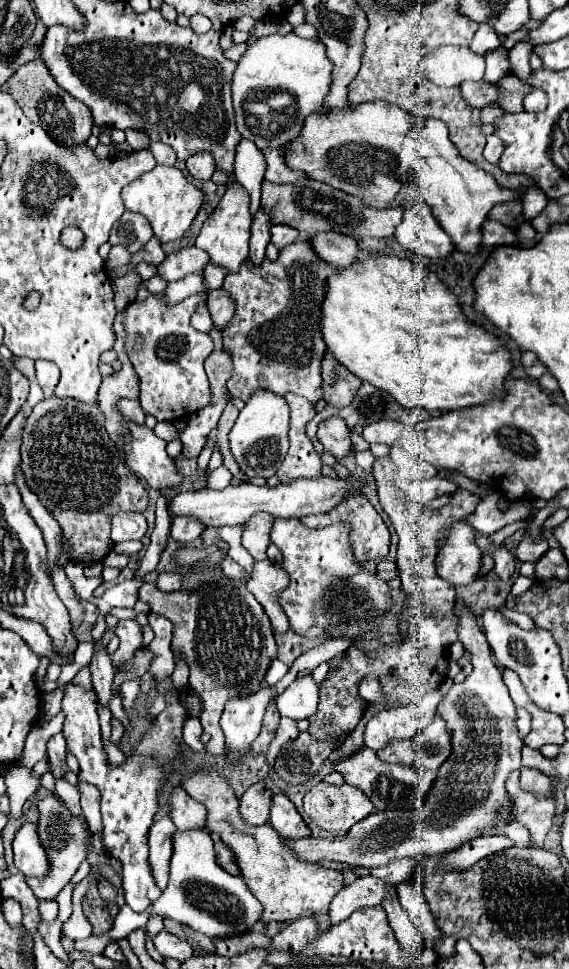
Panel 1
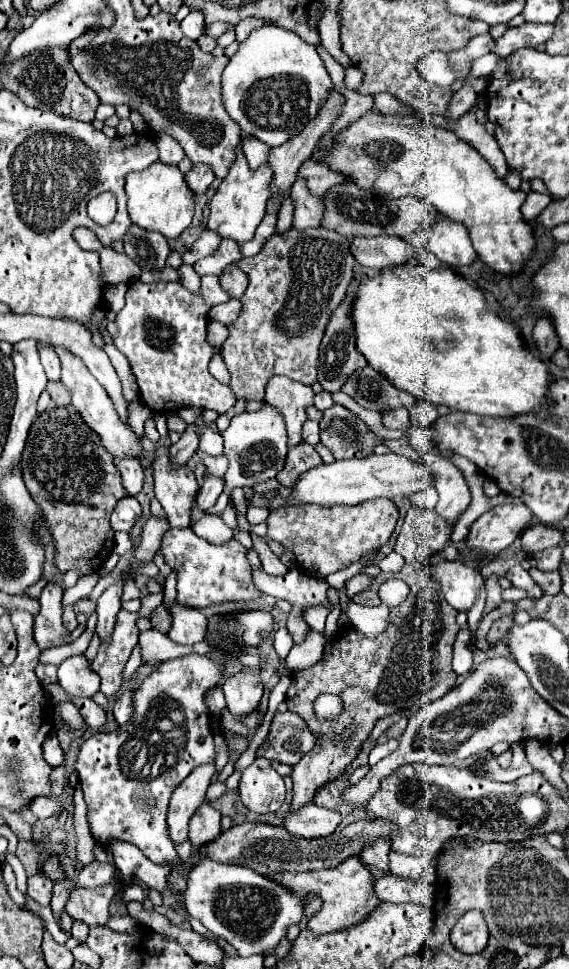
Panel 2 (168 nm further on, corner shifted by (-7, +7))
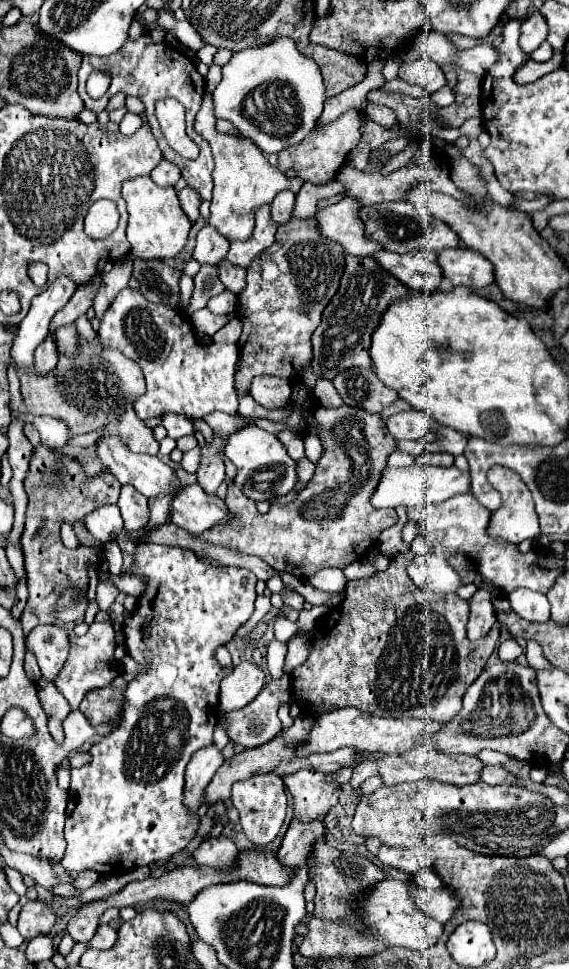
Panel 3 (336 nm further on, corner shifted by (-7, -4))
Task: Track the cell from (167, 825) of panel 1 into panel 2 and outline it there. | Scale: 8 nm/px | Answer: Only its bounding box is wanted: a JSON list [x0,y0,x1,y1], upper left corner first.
[167,762,215,844]

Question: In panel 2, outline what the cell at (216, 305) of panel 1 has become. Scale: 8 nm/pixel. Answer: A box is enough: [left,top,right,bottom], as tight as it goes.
[221,264,247,298]

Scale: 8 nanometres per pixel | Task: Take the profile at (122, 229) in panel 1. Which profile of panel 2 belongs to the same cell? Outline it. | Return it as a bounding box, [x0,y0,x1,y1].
[125,224,169,272]

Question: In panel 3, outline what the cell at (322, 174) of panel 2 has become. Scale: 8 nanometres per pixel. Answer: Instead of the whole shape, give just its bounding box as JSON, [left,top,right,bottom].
[341,165,461,205]

